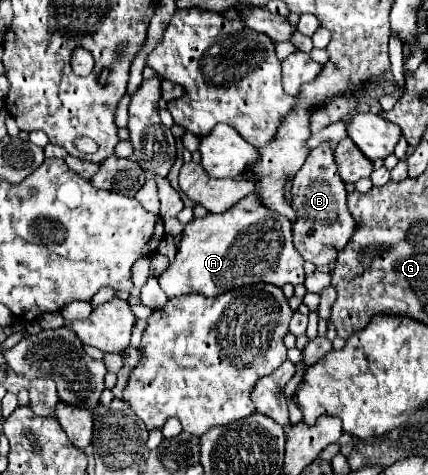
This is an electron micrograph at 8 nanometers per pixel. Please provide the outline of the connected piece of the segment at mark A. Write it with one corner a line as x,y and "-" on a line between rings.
253,192
221,214
193,218
183,228
177,256
159,276
159,284
169,298
185,294
221,296
233,288
257,282
299,286
305,280
303,262
305,260
291,242
291,222
285,216
273,214
273,210
263,208

